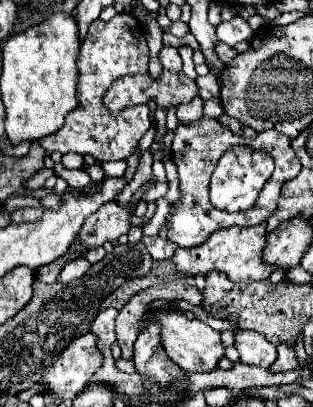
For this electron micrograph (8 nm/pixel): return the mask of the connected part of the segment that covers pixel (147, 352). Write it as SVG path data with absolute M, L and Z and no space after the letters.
M151 323L147 327L143 327L137 335L135 341L135 367L137 373L155 379L159 385L167 385L171 379L181 377L183 369L179 369L179 365L171 363L171 359L167 357L163 345L161 345L161 325L159 323Z

